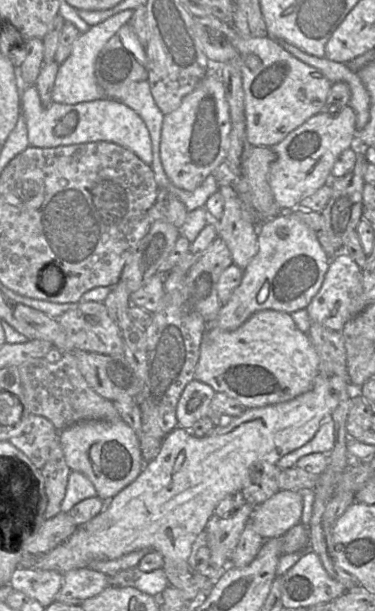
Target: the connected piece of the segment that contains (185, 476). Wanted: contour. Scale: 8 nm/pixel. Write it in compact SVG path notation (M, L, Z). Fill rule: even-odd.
M318 374L307 392L282 403L246 409L239 417L227 419L226 423L214 426L206 436L197 438L179 426L163 440L154 460L145 464L140 475L116 496L106 502L98 515L77 530L63 543L48 553L33 560L32 567L53 570L61 574L88 567L94 561L118 559L126 554L151 550L164 557L165 565L188 562L192 543L206 528L216 505L227 495L241 491L250 483L251 472L257 464L276 464L284 455L310 441L324 418L331 415L338 405L338 396L330 385L327 375Z

